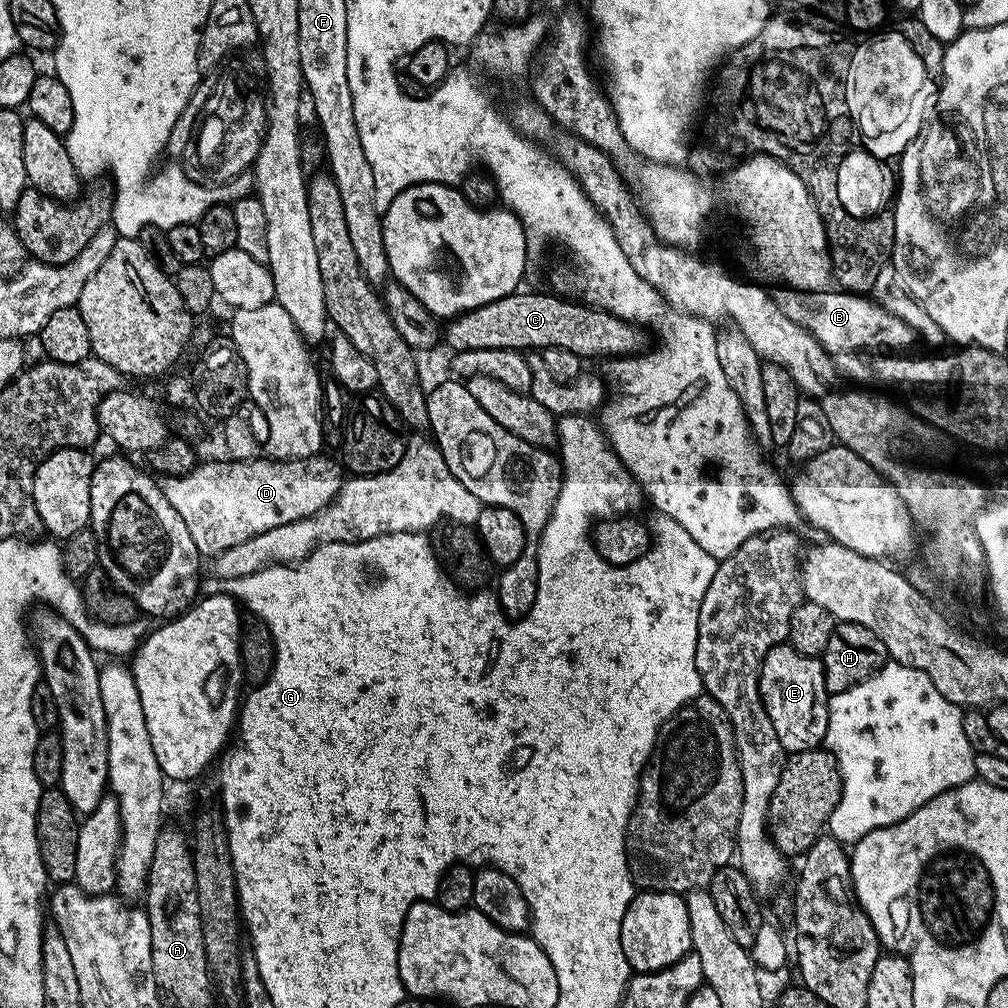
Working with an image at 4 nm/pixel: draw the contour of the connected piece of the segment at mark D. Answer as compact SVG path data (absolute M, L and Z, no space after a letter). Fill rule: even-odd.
M324 454L304 460L264 459L200 462L185 476L163 477L166 498L178 510L182 522L186 522L186 530L190 530L190 538L194 538L201 557L215 558L228 548L254 538L254 534L266 534L274 526L312 516L336 498L346 479L341 465L327 460Z

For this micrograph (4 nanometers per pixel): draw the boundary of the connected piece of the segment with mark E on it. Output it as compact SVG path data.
M787 642L774 646L768 651L760 671L760 697L764 703L766 714L770 714L770 723L774 725L774 734L778 734L778 742L782 742L785 753L810 750L824 744L824 735L828 725L829 695L826 690L823 659L798 654L798 650L794 650L792 645Z

